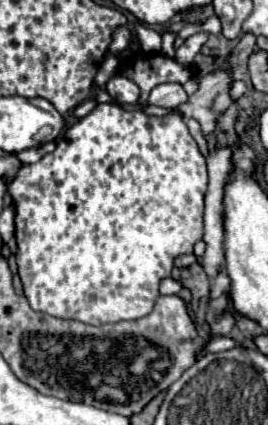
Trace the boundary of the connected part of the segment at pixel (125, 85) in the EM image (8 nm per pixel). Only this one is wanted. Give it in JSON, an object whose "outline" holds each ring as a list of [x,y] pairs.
{"outline":[[[116,74],[114,78],[110,78],[108,84],[106,84],[106,90],[114,100],[126,102],[126,104],[136,104],[138,98],[140,98],[138,86],[134,82],[130,82],[130,78],[126,78],[122,74]]]}

